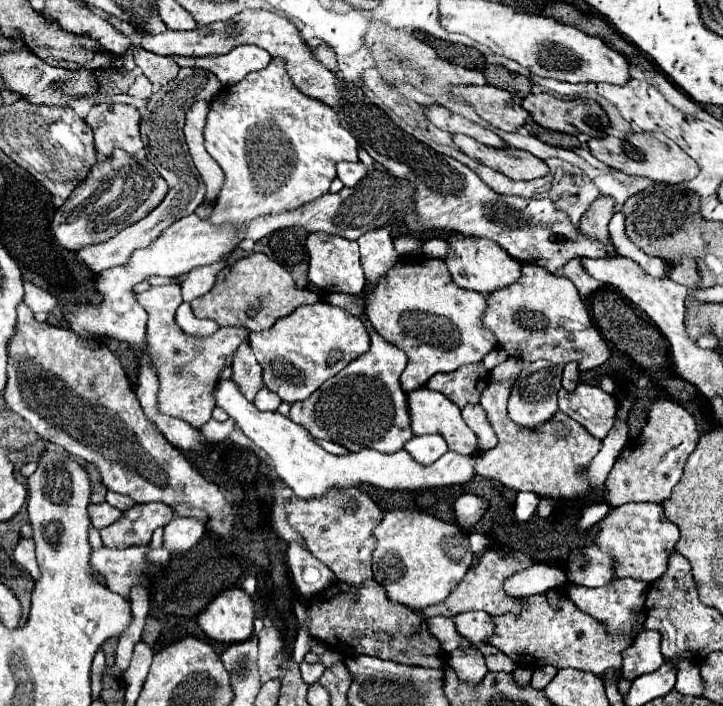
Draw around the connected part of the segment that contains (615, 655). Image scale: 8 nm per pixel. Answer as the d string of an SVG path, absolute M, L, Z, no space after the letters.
M560 591L560 607L554 609L548 603L546 593L520 597L524 601L524 607L520 615L496 615L494 621L494 633L488 639L490 645L506 653L518 667L544 667L554 665L558 669L580 669L580 671L592 671L600 679L608 669L614 669L614 683L622 679L620 667L622 667L622 651L634 643L632 635L614 635L606 631L606 625L592 619L592 615L580 611L568 593Z

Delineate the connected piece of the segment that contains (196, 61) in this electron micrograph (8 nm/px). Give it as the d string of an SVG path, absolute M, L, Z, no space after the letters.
M236 47L226 55L216 57L176 57L176 63L180 67L200 67L210 69L214 75L218 75L220 83L224 87L234 85L242 81L248 73L260 71L270 63L268 51L260 47Z

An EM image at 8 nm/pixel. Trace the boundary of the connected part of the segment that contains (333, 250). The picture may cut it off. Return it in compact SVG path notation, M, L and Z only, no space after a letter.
M310 233L306 241L306 249L310 255L310 271L308 279L320 287L324 293L350 293L358 295L364 285L364 271L360 267L360 253L358 253L358 243L348 241L344 237L328 237L324 233Z

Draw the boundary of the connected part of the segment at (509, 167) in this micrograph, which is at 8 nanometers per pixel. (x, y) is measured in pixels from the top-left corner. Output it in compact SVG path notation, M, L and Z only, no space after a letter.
M452 135L452 141L468 157L484 163L486 167L494 171L504 173L510 179L530 181L530 179L544 177L548 173L548 165L528 151L520 151L514 147L494 149L494 147L478 143L476 139L468 135Z

